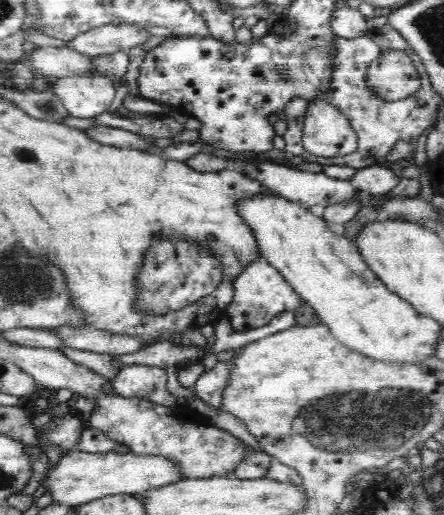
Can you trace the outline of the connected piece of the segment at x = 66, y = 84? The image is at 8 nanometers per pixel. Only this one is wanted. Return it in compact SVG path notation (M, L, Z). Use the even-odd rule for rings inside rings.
M105 76L61 77L52 86L52 91L73 117L82 118L95 118L107 112L116 94L114 85Z

